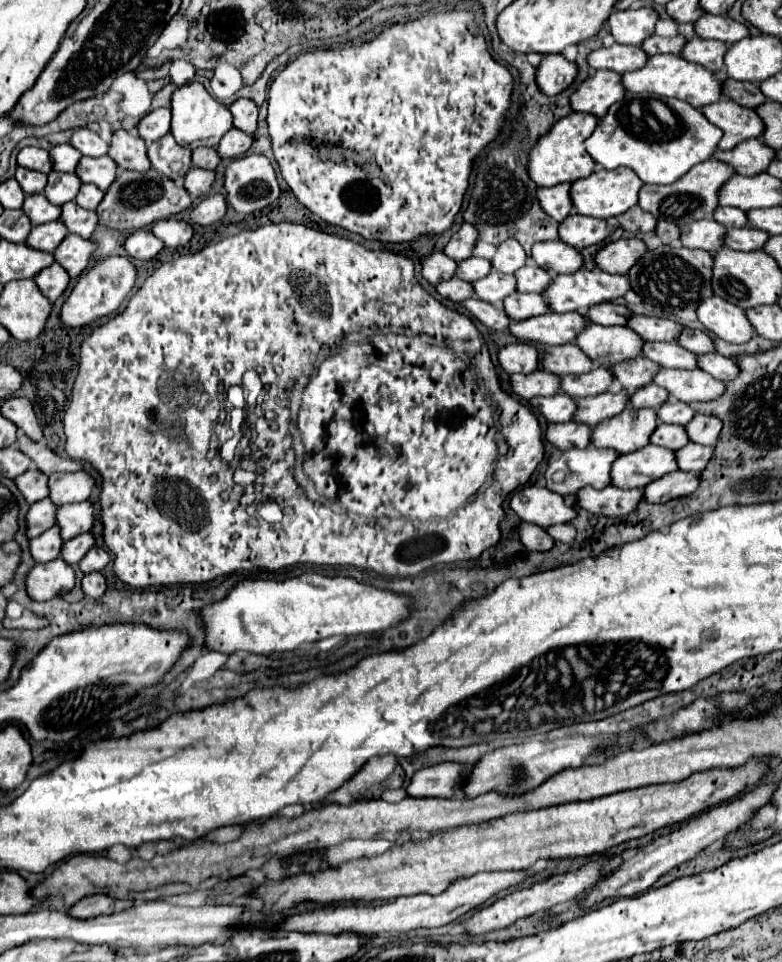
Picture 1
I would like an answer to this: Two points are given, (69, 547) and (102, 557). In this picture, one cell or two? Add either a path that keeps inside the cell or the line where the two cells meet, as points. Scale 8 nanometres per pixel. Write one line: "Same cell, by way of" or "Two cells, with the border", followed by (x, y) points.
Two cells, with the border (79, 565), (80, 560), (82, 560), (82, 558), (84, 558), (84, 556), (96, 545)

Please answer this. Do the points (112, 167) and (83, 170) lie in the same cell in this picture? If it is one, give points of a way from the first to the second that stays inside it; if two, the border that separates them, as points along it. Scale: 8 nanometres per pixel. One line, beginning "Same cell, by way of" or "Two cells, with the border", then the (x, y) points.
Same cell, by way of (111, 168), (92, 176)

